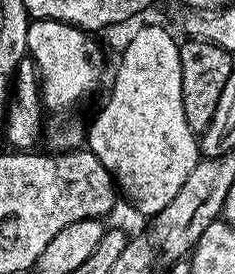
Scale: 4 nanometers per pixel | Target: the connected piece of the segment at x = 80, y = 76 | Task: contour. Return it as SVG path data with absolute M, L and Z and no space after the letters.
M33 19L26 37L26 52L38 69L42 105L47 111L62 110L90 94L102 82L102 50L93 33L60 20Z

